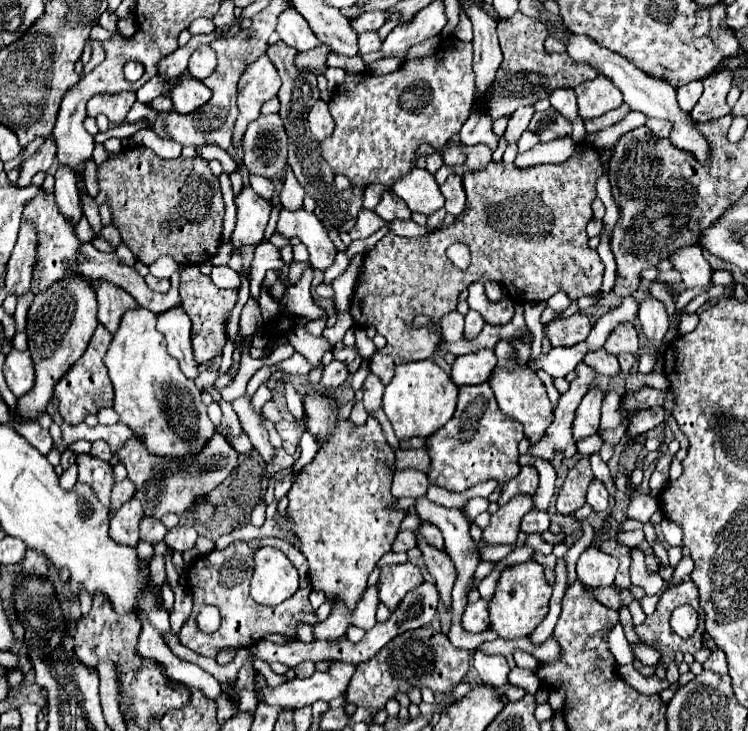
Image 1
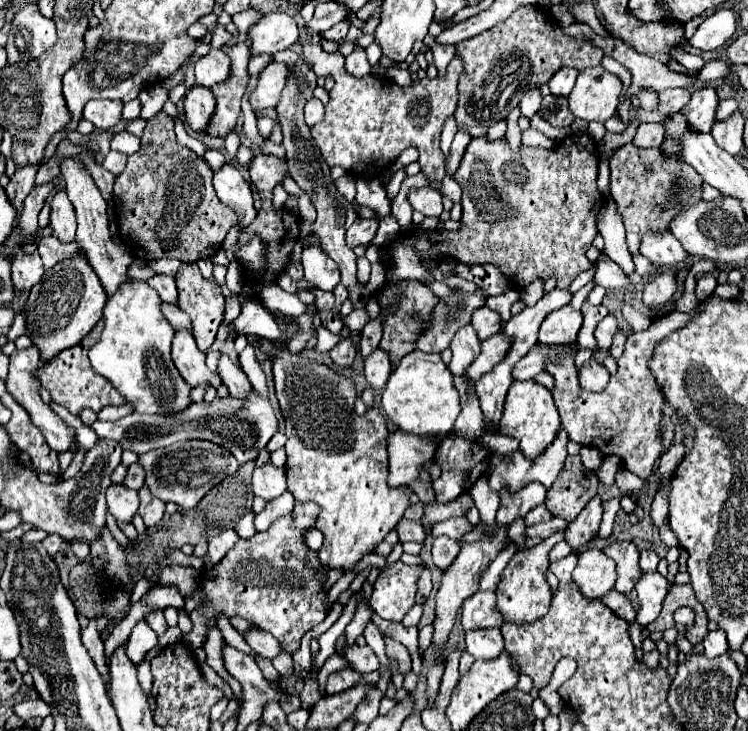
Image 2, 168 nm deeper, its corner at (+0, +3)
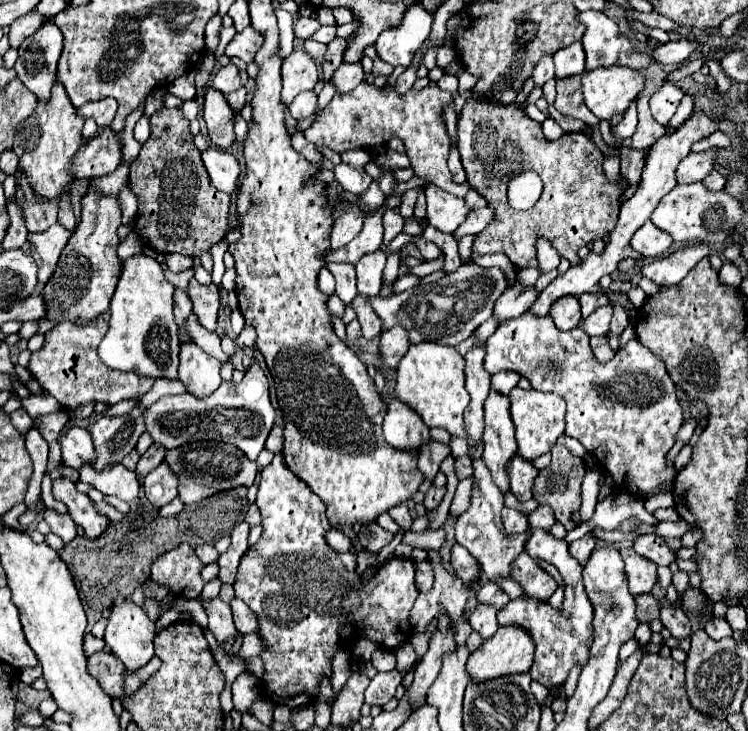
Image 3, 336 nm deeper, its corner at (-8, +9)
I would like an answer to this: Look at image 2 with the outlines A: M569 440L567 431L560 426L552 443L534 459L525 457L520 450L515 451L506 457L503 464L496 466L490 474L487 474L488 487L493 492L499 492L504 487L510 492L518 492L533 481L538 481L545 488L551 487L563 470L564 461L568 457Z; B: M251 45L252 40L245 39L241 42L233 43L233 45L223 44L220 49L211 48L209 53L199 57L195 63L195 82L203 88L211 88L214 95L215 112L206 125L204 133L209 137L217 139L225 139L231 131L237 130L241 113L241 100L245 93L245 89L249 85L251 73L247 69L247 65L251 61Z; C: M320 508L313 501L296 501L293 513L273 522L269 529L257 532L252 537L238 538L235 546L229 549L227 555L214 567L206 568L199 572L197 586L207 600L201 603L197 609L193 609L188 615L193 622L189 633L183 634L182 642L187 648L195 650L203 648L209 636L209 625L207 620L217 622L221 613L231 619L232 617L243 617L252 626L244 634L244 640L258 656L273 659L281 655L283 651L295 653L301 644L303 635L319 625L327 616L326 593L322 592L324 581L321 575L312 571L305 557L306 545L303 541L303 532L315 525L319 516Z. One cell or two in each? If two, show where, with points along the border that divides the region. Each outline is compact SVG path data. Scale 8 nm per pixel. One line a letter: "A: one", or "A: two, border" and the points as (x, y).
A: one
B: two, border (219, 50), (222, 50), (229, 57), (229, 75), (220, 83), (209, 87)
C: two, border (252, 626), (267, 630), (275, 637), (284, 650)

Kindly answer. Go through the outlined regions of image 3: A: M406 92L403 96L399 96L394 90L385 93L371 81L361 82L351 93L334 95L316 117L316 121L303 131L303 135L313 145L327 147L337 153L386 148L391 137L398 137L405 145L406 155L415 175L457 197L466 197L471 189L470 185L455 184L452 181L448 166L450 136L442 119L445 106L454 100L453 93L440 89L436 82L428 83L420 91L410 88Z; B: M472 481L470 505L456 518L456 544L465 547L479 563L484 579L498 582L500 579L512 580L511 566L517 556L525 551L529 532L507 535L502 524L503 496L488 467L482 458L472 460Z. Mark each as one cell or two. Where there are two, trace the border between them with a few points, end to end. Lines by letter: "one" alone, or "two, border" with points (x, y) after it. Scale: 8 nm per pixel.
A: one
B: one

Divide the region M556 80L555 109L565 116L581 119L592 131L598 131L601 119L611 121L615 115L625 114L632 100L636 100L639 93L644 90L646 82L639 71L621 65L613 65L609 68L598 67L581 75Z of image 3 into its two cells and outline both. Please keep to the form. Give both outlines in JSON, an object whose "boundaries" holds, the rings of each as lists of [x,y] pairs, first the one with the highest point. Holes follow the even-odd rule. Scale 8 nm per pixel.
{"boundaries":[[[[627,66],[598,67],[581,74],[584,103],[599,120],[611,121],[615,115],[625,114],[645,82],[639,71]]],[[[573,75],[563,79],[556,79],[557,97],[554,107],[563,115],[581,119],[587,124],[587,128],[598,131],[600,120],[592,114],[584,103],[584,96],[581,86],[581,75]]]]}

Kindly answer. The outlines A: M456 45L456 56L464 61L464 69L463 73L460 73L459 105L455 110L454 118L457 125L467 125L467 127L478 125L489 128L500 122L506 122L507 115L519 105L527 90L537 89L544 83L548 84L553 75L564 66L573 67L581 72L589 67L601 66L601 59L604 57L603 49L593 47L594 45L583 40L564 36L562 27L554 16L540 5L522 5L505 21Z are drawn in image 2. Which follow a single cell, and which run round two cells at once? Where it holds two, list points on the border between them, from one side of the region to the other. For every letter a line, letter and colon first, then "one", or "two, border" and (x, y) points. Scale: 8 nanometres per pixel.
A: one

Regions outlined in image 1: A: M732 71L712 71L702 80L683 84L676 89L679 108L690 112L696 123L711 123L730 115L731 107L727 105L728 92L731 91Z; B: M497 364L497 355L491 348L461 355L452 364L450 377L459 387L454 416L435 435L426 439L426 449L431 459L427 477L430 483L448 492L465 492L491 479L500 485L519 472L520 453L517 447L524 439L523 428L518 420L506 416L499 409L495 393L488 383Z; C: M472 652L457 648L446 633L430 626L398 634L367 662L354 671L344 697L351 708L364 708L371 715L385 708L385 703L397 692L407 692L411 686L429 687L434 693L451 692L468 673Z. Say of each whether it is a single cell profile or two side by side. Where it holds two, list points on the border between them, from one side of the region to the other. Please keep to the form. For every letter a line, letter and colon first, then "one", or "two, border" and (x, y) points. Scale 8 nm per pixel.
A: two, border (701, 80), (702, 91), (690, 112)
B: two, border (487, 382), (463, 384), (459, 387)
C: one

